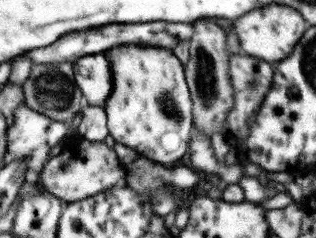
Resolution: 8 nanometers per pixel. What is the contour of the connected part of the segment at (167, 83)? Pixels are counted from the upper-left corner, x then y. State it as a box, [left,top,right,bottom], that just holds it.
[102,44,193,169]

